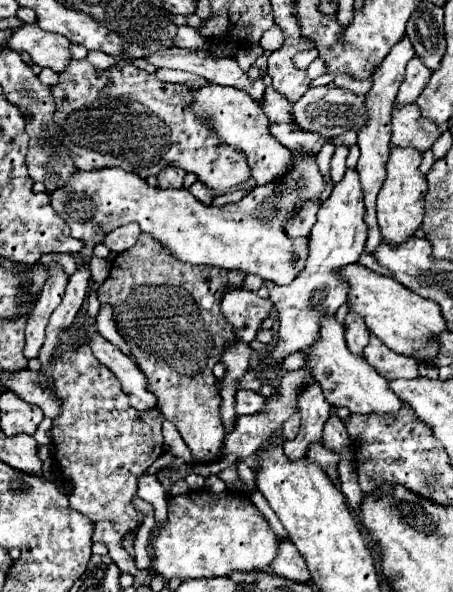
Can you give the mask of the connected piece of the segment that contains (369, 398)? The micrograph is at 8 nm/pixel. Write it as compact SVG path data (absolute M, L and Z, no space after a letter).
M334 318L328 320L328 324L324 324L324 328L320 328L320 340L312 346L312 348L306 348L304 354L308 356L308 368L312 370L312 376L316 378L316 382L322 386L322 392L326 396L326 400L332 404L332 406L344 406L348 408L350 412L356 412L356 414L380 414L380 416L398 416L400 408L402 408L402 400L388 388L386 380L372 368L368 366L368 362L364 358L358 358L358 356L352 356L346 348L346 340L344 340L344 326L338 324Z

